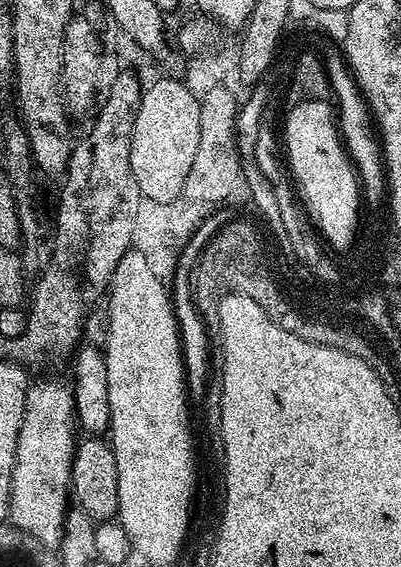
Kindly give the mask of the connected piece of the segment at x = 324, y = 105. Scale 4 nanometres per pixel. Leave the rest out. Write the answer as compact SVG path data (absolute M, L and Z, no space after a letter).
M300 99L297 104L299 105L287 118L285 116L285 123L282 125L285 157L290 175L297 185L297 192L305 205L307 216L318 221L318 232L327 232L327 236L336 238L335 244L347 244L351 237L351 224L355 224L355 196L361 192L361 181L354 167L349 166L349 153L341 139L341 128L332 105L327 100L308 99Z

